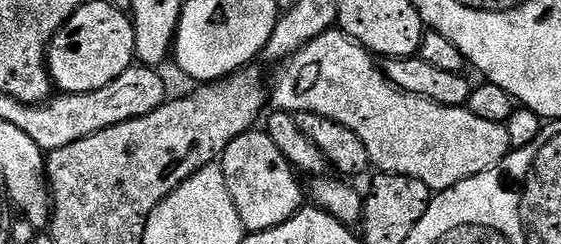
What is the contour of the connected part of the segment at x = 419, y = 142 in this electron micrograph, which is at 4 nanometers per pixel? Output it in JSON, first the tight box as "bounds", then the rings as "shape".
{"bounds":[270,27,512,194],"shape":[[[333,27],[327,29],[318,39],[306,43],[287,61],[279,62],[276,78],[270,81],[270,105],[273,110],[282,113],[313,113],[326,119],[334,119],[334,123],[342,123],[342,127],[350,127],[358,139],[366,146],[373,166],[381,173],[406,175],[410,179],[418,179],[432,189],[433,194],[446,191],[474,175],[482,175],[482,171],[490,171],[502,159],[507,157],[512,144],[507,124],[490,123],[490,119],[478,119],[467,107],[455,105],[439,105],[425,97],[415,97],[413,93],[402,91],[389,81],[377,58],[367,49],[347,37],[343,29]]]}

